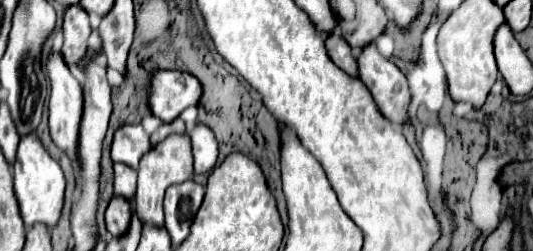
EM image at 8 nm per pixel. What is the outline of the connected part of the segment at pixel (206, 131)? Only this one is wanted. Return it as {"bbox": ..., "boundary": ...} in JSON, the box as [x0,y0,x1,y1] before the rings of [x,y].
{"bbox":[191,125,217,173],"boundary":[[[195,125],[191,131],[193,155],[195,155],[195,173],[207,173],[217,163],[217,139],[213,131],[205,125]]]}

